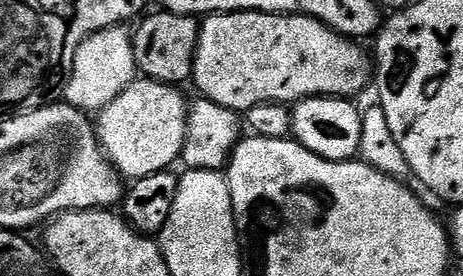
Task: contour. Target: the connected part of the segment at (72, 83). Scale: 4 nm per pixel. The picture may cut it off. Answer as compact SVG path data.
M125 27L105 28L89 36L76 50L74 64L64 89L65 103L87 114L97 114L110 105L136 79L134 41Z

